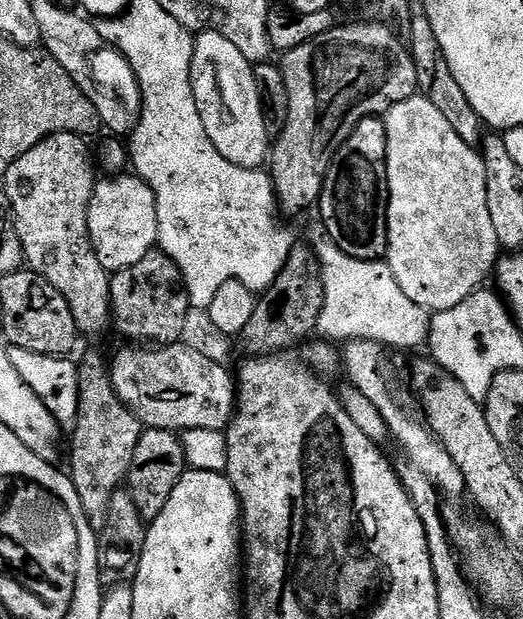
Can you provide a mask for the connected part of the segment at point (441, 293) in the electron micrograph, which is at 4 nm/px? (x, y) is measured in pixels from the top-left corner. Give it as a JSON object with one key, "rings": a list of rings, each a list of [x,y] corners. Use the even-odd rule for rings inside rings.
{"rings":[[[415,97],[408,101],[400,101],[400,105],[396,105],[393,109],[387,111],[384,118],[386,120],[386,132],[388,133],[388,157],[386,158],[386,164],[388,165],[388,189],[390,190],[390,200],[388,201],[389,247],[386,250],[385,262],[390,264],[400,289],[404,289],[404,293],[408,293],[408,297],[412,301],[416,301],[416,305],[420,305],[431,313],[447,311],[456,305],[460,305],[460,301],[464,301],[471,293],[479,290],[485,284],[482,282],[489,275],[491,278],[495,274],[498,266],[500,248],[498,246],[498,238],[496,237],[496,229],[492,226],[492,213],[488,213],[486,161],[475,148],[470,147],[463,141],[460,133],[456,133],[456,129],[452,129],[452,125],[448,125],[447,119],[444,118],[444,113],[440,113],[440,109],[436,109],[436,105],[432,105],[432,101],[428,98]]]}

